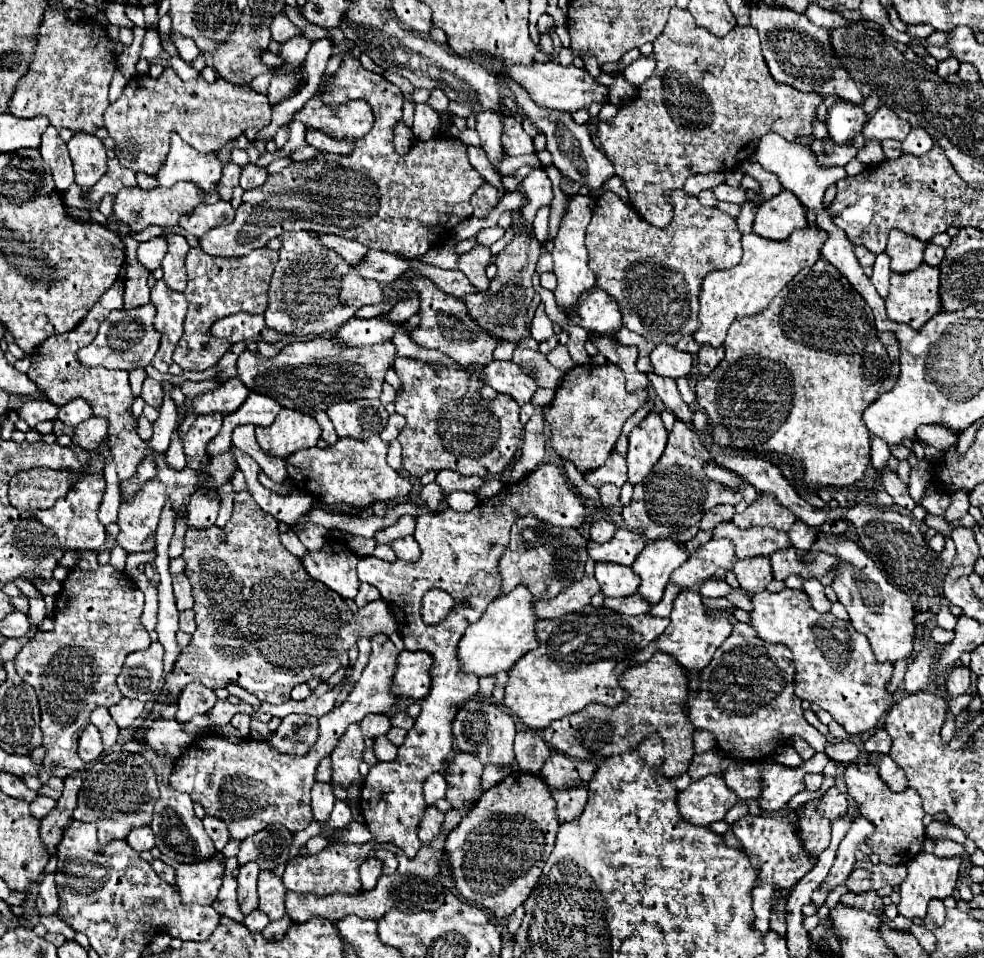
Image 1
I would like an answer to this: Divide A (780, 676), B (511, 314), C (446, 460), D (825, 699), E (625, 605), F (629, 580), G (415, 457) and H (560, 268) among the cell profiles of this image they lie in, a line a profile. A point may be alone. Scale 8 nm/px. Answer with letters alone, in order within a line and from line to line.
A
B
C G
D
E
F
H

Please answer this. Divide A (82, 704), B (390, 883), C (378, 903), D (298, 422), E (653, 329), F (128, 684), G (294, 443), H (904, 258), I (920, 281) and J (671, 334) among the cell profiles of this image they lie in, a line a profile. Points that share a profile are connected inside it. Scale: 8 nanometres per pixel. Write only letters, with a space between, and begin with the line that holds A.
A
B C
D G
E J
F
H
I

